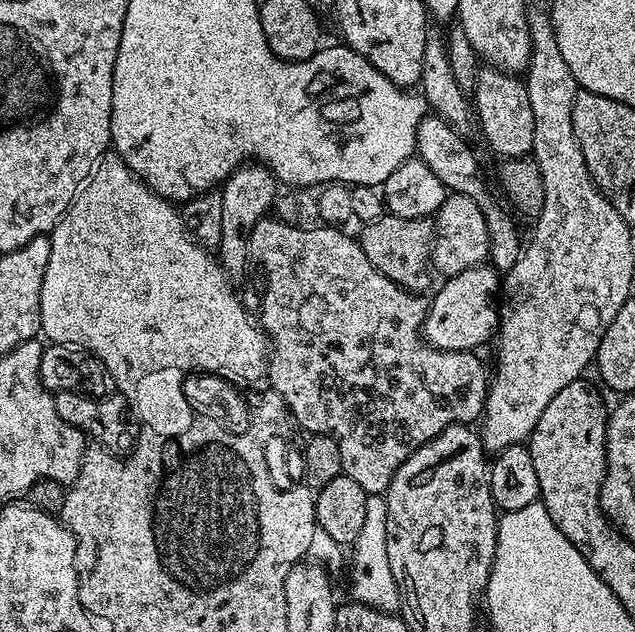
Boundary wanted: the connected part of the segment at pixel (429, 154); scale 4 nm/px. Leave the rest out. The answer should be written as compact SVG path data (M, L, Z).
M427 116L419 124L417 133L416 157L423 164L427 164L441 177L446 191L471 196L475 204L483 212L483 216L489 225L489 257L494 270L504 272L515 268L515 264L521 259L523 253L523 238L513 223L513 218L497 203L497 198L485 187L485 178L481 175L481 166L477 163L477 154L469 147L470 143L459 136L452 126L440 116Z

